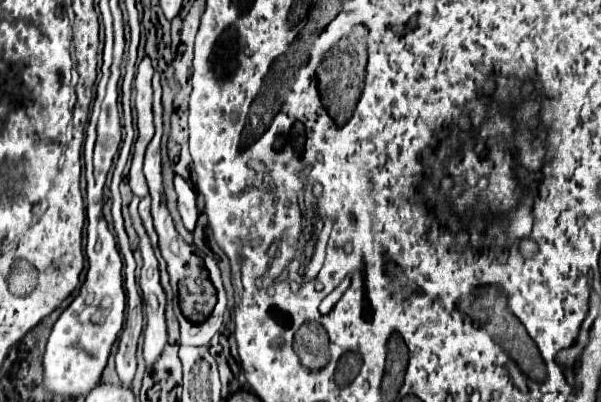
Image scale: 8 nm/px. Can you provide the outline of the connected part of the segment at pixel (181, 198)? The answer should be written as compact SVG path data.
M180 175L174 177L174 189L176 189L176 195L178 195L178 211L180 211L180 215L182 215L184 227L186 227L188 231L192 231L194 225L196 225L196 219L198 219L196 195L194 195L192 187L190 187Z

